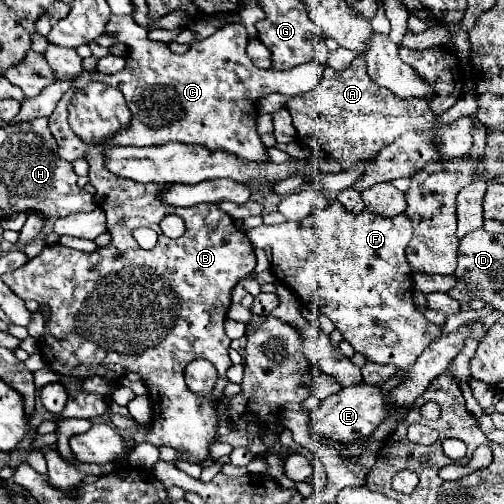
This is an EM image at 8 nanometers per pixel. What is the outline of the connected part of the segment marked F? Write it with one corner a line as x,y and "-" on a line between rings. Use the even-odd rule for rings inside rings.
338,200
328,208
316,210
302,222
284,222
278,225
262,224
248,230
248,238
256,248
272,248
272,274
288,286
308,310
318,310
328,316
340,330
342,338
352,344
356,352
376,364
392,364
400,370
414,364
414,360
428,348
430,342
442,336
442,326
428,322
414,304
414,280
406,262
404,250
412,240
412,224
406,214
392,218
374,216
362,210
358,214
346,212

